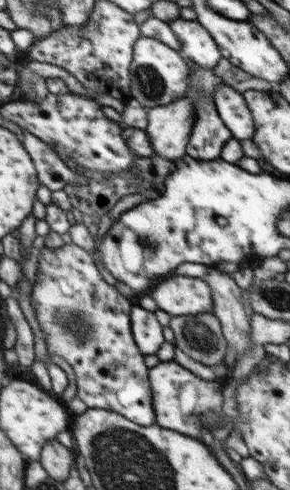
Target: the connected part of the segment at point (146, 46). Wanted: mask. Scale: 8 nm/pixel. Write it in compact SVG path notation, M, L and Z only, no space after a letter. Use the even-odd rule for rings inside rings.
M141 35L133 47L132 64L129 67L132 102L150 109L176 102L188 91L190 69L181 53L156 38Z

